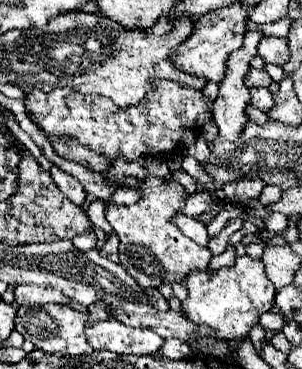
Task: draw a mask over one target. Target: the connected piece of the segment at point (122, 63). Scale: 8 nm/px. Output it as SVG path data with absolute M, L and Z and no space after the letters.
M179 18L175 22L175 28L171 28L171 32L167 32L163 36L153 36L147 30L127 30L115 22L109 22L109 28L115 28L115 58L109 58L109 60L101 62L99 66L91 64L91 78L69 78L69 80L65 78L65 82L61 80L61 86L73 86L73 88L77 88L77 90L81 88L83 92L89 92L89 94L107 96L121 108L143 102L145 96L155 90L153 82L157 78L173 80L187 88L203 90L207 84L207 82L203 82L203 78L193 78L191 74L181 72L171 62L171 50L175 46L179 46L179 42L185 42L185 38L191 36L193 24L195 22L189 18Z

